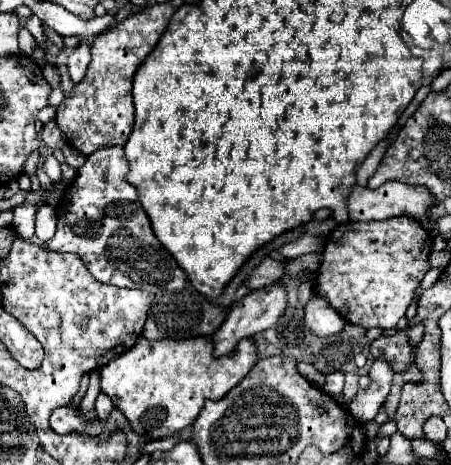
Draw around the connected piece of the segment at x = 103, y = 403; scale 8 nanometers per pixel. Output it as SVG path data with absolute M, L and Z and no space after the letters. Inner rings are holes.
M100 393L98 399L96 399L96 413L98 413L98 417L100 417L100 419L106 419L108 413L112 411L112 407L114 407L112 399L110 399L106 393Z

